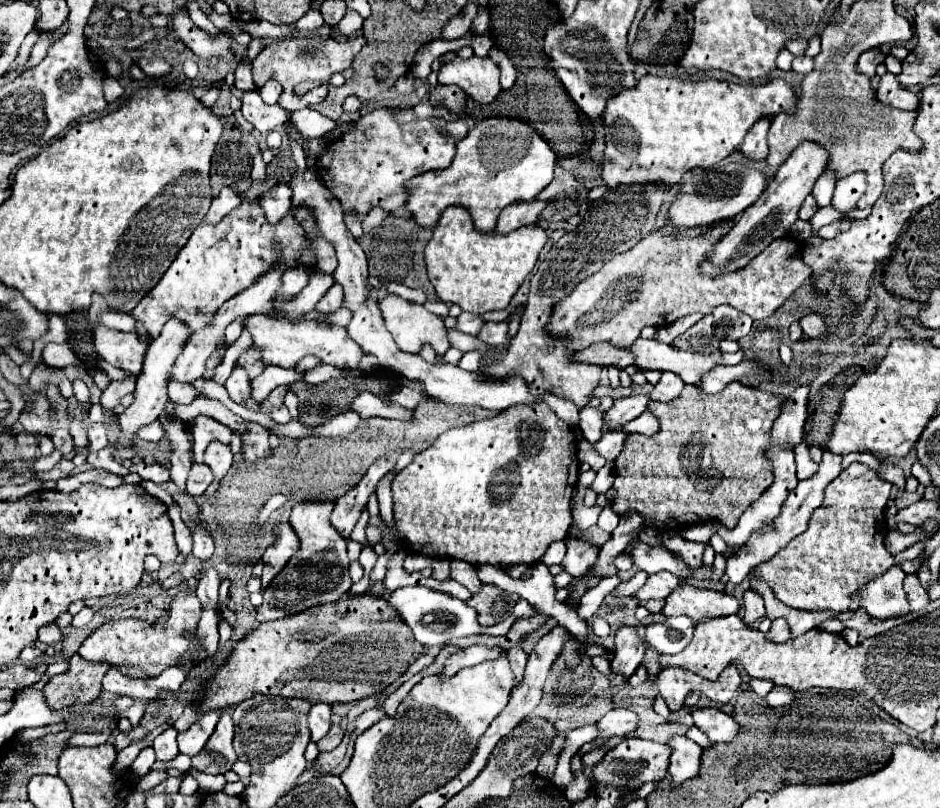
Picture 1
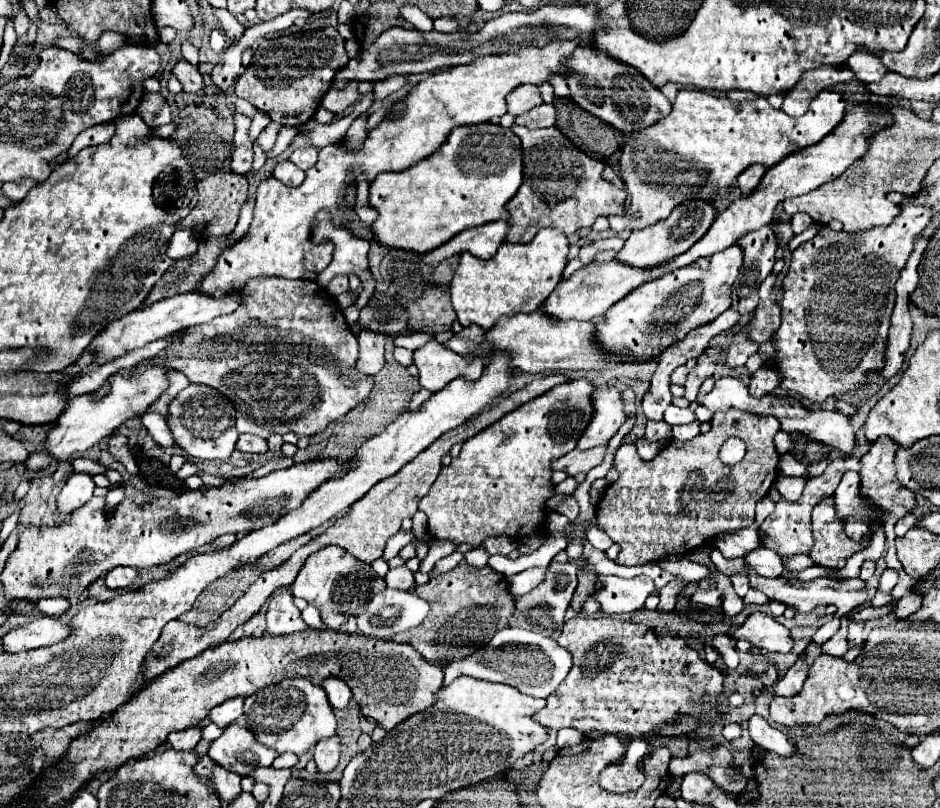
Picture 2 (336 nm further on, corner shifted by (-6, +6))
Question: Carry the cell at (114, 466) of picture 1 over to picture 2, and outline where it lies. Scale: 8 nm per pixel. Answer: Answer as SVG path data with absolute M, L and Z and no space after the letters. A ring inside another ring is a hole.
M73 473L67 477L59 497L57 497L57 507L63 515L75 511L79 505L87 503L93 497L95 481L93 475L89 473Z

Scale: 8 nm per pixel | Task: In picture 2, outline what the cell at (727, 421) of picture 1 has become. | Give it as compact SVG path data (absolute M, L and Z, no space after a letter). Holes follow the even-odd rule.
M727 409L727 411L715 413L711 423L713 423L713 427L709 433L701 433L701 435L693 437L691 441L681 443L681 441L673 439L669 443L669 447L665 445L653 461L641 460L633 443L623 443L619 447L619 451L615 453L615 467L619 471L619 479L605 489L605 495L597 505L597 519L599 519L599 525L605 529L605 533L621 545L621 551L615 559L619 565L641 565L641 563L657 561L665 555L685 555L691 549L713 541L719 533L739 531L739 529L753 525L755 503L769 493L771 485L777 479L779 453L775 451L773 437L781 429L779 421L773 415L761 417L761 415L739 411L739 409ZM731 435L741 437L745 441L747 453L745 453L745 459L741 463L737 463L733 467L725 467L719 461L717 451L719 451L721 443ZM687 489L691 493L689 499L681 495ZM711 495L715 495L715 501L721 501L721 503L707 501L707 499L711 499ZM727 495L735 495L737 505L727 503L727 499L725 499Z

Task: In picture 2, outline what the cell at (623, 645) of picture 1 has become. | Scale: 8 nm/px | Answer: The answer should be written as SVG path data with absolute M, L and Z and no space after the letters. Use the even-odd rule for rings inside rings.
M675 577L669 585L665 585L663 589L659 589L659 605L657 605L659 613L671 613L675 609L675 599L677 599L679 589L683 585L685 585L685 581L681 581L679 577Z

